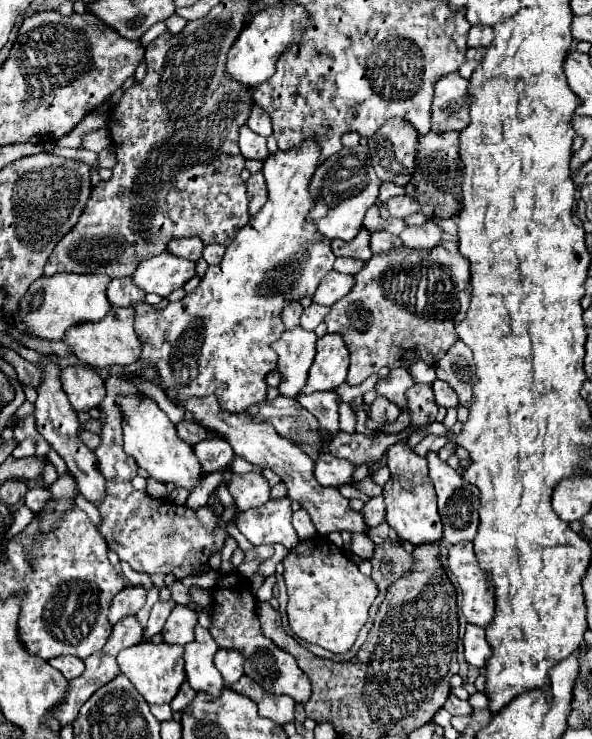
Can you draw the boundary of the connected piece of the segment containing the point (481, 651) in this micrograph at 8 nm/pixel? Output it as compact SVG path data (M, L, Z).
M467 625L467 631L463 635L463 647L465 647L465 661L475 667L485 667L487 659L493 653L491 645L487 643L485 629L475 625Z

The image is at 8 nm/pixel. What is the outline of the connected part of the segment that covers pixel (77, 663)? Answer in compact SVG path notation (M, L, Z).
M59 655L59 657L51 659L49 663L51 663L57 671L61 671L63 677L69 679L69 681L75 679L75 677L79 677L79 675L83 673L83 669L85 669L83 661L81 661L79 657L75 657L75 655Z

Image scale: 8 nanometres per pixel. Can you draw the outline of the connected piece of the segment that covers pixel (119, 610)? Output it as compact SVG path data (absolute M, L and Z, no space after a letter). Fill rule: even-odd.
M125 587L113 601L109 609L109 621L115 625L127 615L137 615L137 611L145 603L145 591L141 587Z

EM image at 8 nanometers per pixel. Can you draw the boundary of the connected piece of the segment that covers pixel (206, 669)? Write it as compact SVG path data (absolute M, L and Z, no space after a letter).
M201 625L195 627L195 639L185 645L185 673L187 681L195 691L207 691L219 695L223 685L221 673L213 665L213 655L217 653L217 643Z

